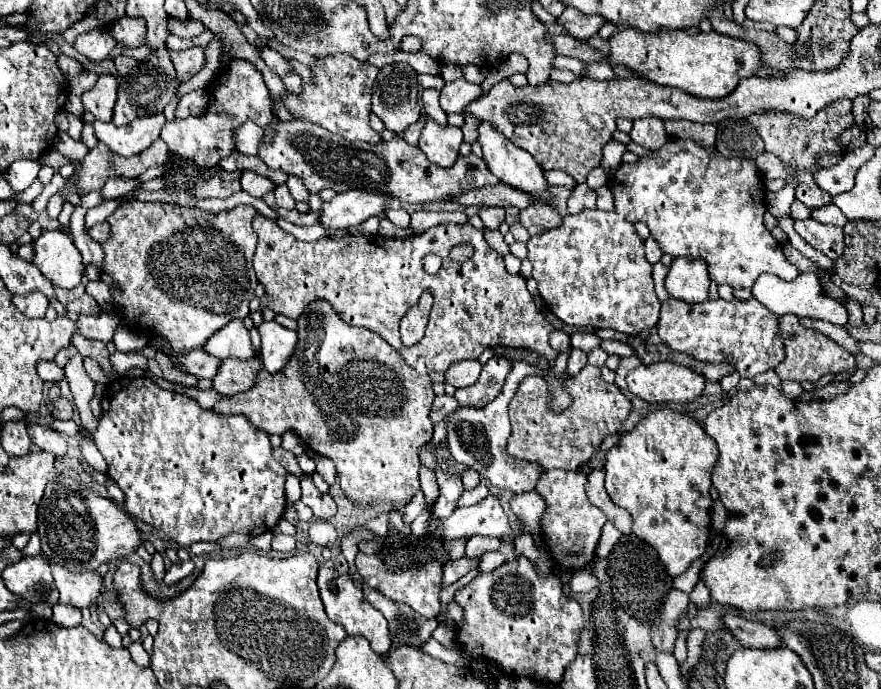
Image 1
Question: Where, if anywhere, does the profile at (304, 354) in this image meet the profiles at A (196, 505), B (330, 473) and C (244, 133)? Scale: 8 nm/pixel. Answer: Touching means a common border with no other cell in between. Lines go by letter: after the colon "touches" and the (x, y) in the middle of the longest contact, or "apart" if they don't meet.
A: touches (246, 416)
B: touches (331, 461)
C: apart

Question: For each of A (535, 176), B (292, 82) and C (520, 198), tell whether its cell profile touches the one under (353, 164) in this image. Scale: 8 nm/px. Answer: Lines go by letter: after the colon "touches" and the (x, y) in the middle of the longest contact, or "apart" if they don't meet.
A: touches (489, 170)
B: apart
C: touches (472, 189)

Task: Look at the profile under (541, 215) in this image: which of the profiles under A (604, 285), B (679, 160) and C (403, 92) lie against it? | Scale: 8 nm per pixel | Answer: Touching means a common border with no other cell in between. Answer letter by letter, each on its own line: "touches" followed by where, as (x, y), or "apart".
A: touches (549, 229)
B: apart
C: apart

